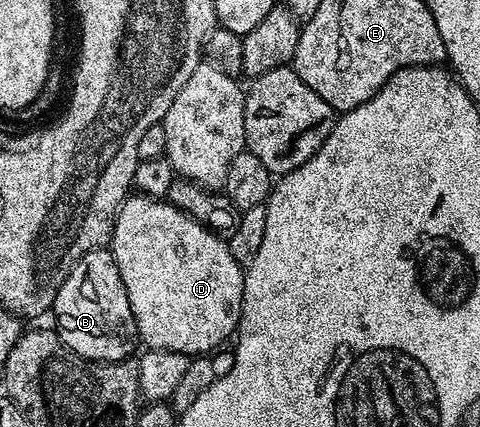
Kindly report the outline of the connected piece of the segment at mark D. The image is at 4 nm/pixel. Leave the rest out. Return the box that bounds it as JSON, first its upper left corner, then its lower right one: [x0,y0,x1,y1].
[109,193,244,357]

